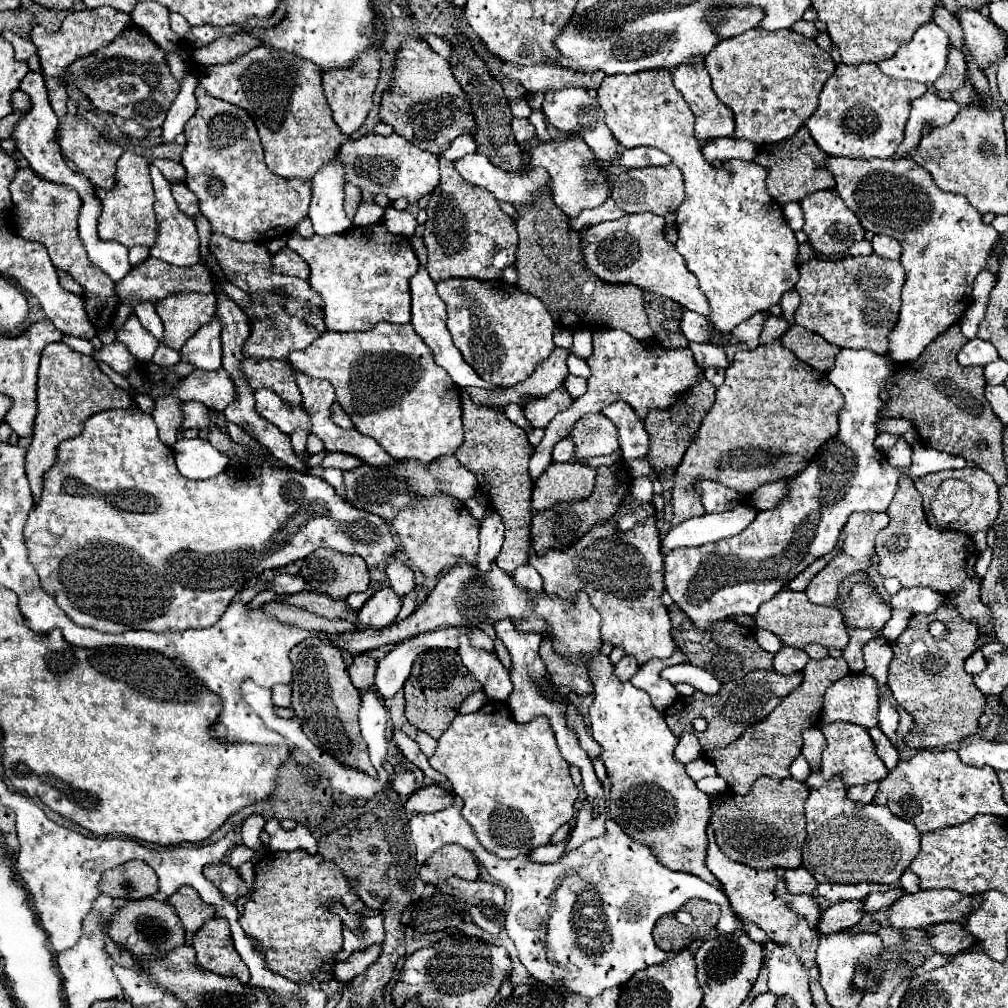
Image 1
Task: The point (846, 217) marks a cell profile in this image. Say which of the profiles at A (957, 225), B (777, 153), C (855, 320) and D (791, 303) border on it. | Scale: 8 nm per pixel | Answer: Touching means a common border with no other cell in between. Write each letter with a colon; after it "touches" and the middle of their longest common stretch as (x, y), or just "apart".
A: touches (849, 209)
B: touches (815, 191)
C: touches (830, 257)
D: apart

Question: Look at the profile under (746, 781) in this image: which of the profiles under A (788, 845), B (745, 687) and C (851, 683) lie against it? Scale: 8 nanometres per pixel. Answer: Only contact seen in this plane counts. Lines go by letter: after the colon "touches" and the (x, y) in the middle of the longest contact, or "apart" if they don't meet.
A: touches (755, 780)
B: touches (762, 719)
C: touches (825, 692)

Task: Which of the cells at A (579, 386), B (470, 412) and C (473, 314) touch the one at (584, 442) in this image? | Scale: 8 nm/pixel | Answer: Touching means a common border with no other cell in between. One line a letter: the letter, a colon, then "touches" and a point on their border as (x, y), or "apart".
A: apart
B: apart
C: apart

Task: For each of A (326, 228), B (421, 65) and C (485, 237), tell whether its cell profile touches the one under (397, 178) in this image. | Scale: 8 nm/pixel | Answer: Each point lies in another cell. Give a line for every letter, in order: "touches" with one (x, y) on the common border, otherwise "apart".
A: touches (343, 164)
B: touches (416, 145)
C: touches (439, 175)

